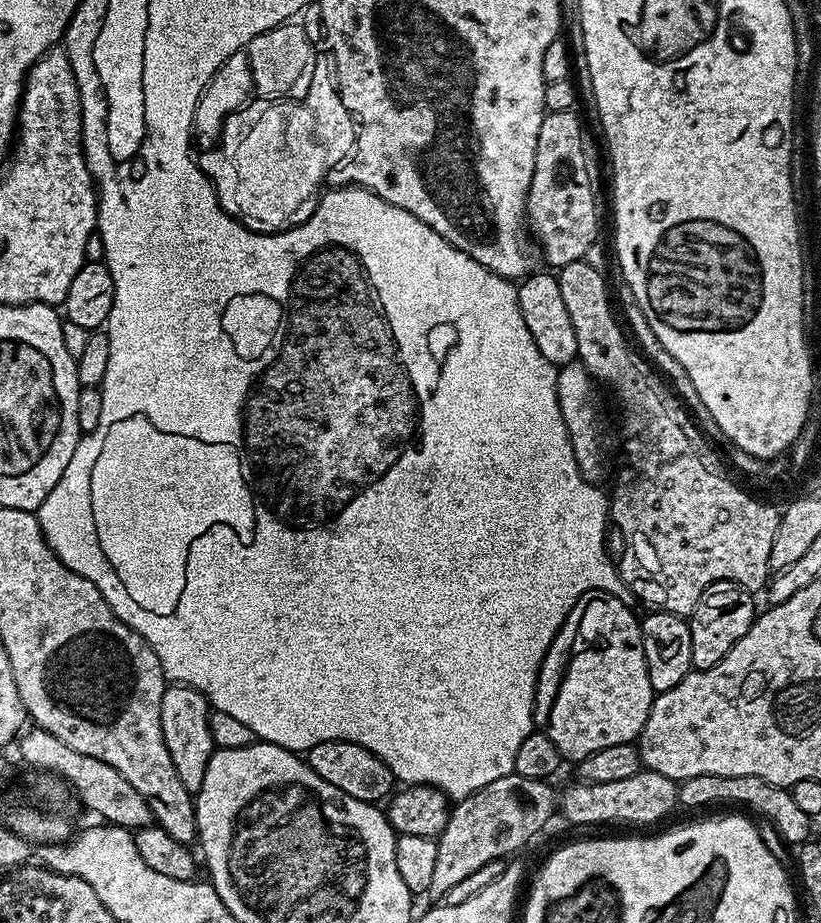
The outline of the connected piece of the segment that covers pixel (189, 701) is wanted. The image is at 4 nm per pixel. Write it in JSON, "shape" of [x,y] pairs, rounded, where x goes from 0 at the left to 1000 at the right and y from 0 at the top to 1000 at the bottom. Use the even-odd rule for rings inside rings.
{"shape":[[[217,740],[201,744],[197,752],[197,769],[195,770],[197,800],[202,804],[202,813],[207,813],[212,834],[217,839],[217,843],[222,843],[222,852],[227,852],[227,856],[235,860],[244,857],[246,843],[251,843],[253,823],[261,814],[261,807],[256,800],[255,770],[253,757],[241,748]]]}

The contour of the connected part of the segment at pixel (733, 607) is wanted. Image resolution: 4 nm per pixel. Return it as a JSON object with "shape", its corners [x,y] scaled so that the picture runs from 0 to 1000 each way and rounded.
{"shape":[[[888,628],[870,631],[860,635],[855,648],[850,648],[850,657],[842,667],[837,668],[844,725],[851,726],[870,722],[879,717],[884,709],[889,709],[893,700],[905,691],[921,673],[923,658],[921,659],[916,650],[920,650],[917,642],[903,633],[895,633]]]}

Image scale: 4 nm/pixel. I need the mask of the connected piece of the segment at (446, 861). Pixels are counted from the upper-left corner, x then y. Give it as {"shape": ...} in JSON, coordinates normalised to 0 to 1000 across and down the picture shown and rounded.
{"shape":[[[622,840],[622,841],[613,841],[611,843],[607,843],[603,847],[597,847],[597,852],[587,852],[587,856],[582,856],[577,860],[572,860],[566,865],[566,867],[559,868],[547,879],[546,881],[546,889],[543,891],[543,895],[540,899],[536,900],[536,905],[530,907],[531,915],[533,917],[533,931],[531,936],[529,937],[529,944],[526,953],[524,954],[524,960],[521,961],[520,970],[523,972],[527,971],[527,976],[536,977],[540,976],[541,970],[543,970],[552,960],[558,960],[558,956],[563,956],[565,952],[569,951],[570,948],[577,947],[577,943],[583,943],[587,938],[592,938],[597,934],[602,934],[603,932],[613,933],[615,931],[614,927],[622,928],[625,925],[622,923],[629,923],[632,921],[637,914],[643,914],[648,910],[648,906],[653,906],[657,904],[658,900],[661,899],[663,896],[667,893],[667,887],[672,884],[672,879],[678,879],[680,875],[680,858],[676,858],[672,855],[674,850],[665,845],[652,845],[650,843],[636,843],[631,840]]]}

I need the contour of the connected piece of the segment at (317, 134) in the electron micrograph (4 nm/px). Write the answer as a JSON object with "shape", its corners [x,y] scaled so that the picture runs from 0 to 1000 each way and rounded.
{"shape":[[[398,68],[387,69],[379,75],[380,88],[375,91],[375,101],[370,108],[359,113],[353,108],[356,106],[342,107],[336,111],[342,113],[334,114],[331,121],[326,118],[325,107],[313,107],[313,113],[298,112],[296,117],[289,117],[273,129],[273,140],[268,143],[266,155],[248,163],[245,169],[242,166],[244,185],[258,198],[258,205],[263,207],[263,218],[274,230],[301,241],[307,251],[346,251],[350,247],[361,247],[369,243],[378,226],[384,224],[391,207],[390,198],[397,195],[406,182],[418,179],[430,164],[434,140],[429,126],[421,115],[417,115],[406,75]]]}

